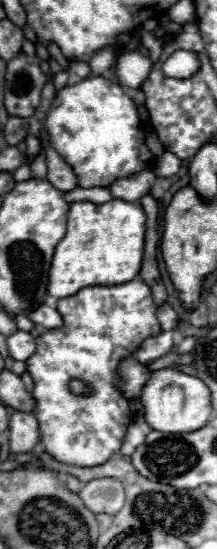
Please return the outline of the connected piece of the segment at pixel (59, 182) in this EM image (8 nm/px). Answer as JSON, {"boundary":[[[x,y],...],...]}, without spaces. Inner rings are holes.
{"boundary":[[[49,148],[45,152],[47,156],[47,180],[61,192],[69,192],[73,188],[77,188],[77,178],[71,170],[71,166],[67,166],[67,162],[63,162],[63,158],[59,158],[59,154]]]}

